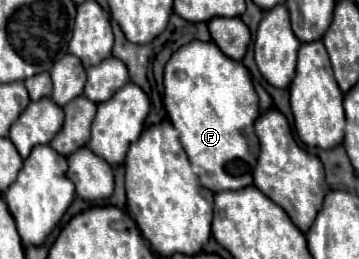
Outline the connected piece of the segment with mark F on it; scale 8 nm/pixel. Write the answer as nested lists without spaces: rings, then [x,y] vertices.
[[[213,41],[183,45],[165,65],[163,105],[203,187],[219,193],[253,183],[259,153],[253,123],[259,117],[259,97],[243,63],[223,55]]]

